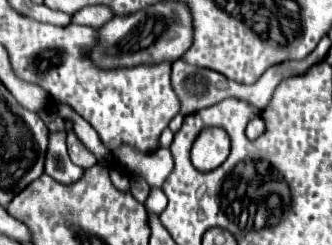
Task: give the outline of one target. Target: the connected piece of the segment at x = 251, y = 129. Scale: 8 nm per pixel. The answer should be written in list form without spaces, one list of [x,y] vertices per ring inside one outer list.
[[[254,118],[248,123],[245,134],[248,137],[249,140],[256,140],[262,133],[264,133],[264,121],[262,121],[262,118]]]

